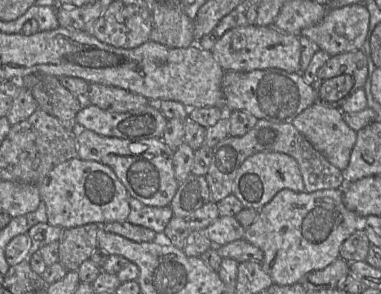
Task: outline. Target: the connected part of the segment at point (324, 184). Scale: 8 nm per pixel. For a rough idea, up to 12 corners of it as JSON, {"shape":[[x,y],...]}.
{"shape":[[258,119],[213,147],[211,201],[233,193],[246,158],[293,157],[305,192],[338,189],[342,172],[292,123]]}

